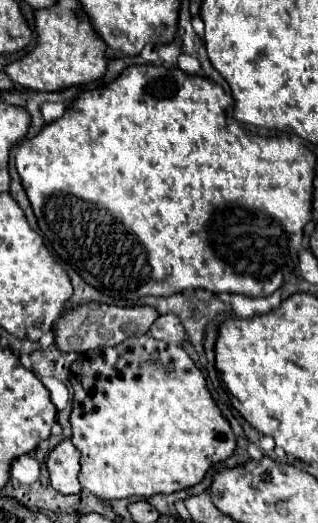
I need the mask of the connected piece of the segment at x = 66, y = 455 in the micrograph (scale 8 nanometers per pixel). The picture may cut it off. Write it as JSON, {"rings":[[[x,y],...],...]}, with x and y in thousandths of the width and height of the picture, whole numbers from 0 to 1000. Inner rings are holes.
{"rings":[[[192,841],[154,868],[148,868],[148,902],[160,914],[160,929],[192,941],[192,945],[248,945],[255,941],[255,925],[242,918],[248,910],[248,860],[223,849],[223,841]]]}

